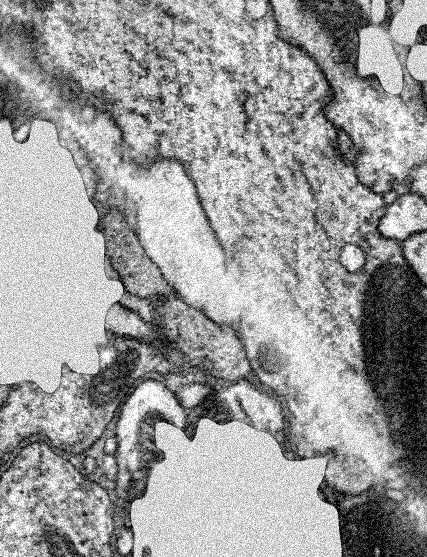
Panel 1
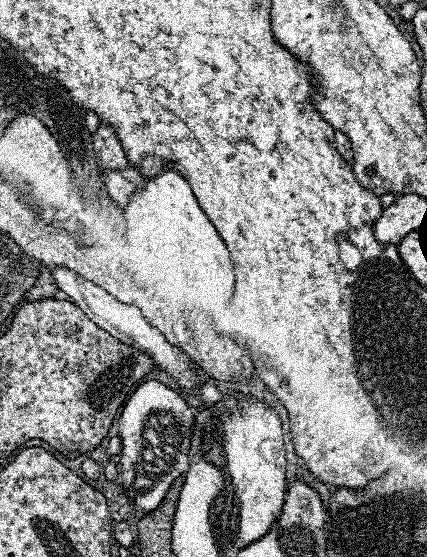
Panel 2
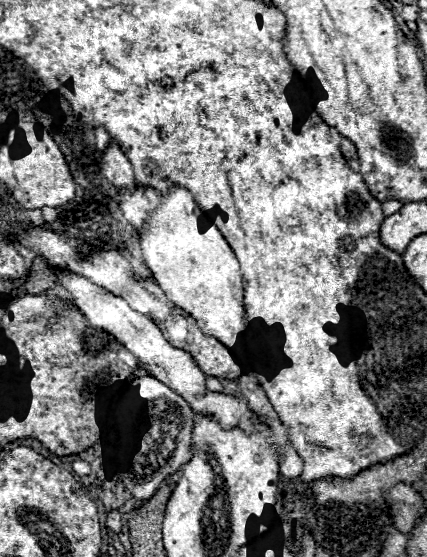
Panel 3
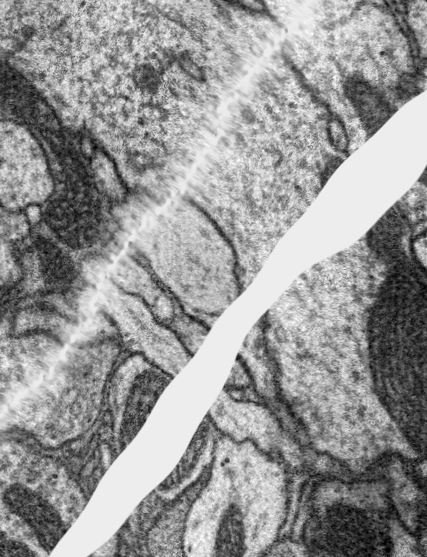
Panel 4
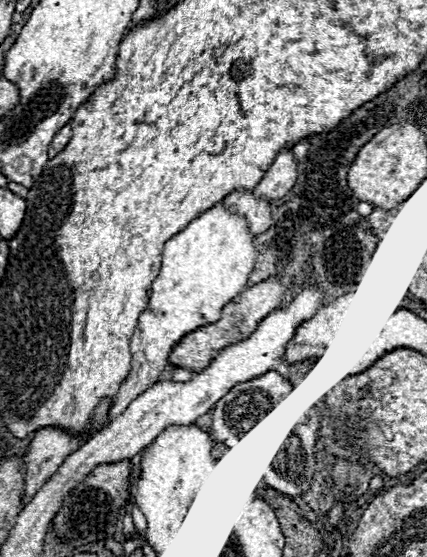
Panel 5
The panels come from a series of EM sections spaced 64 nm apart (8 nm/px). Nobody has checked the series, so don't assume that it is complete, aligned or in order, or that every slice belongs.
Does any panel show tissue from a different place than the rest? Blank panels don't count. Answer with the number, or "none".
none

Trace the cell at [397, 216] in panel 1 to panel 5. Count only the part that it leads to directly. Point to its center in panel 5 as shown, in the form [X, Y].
[4, 210]

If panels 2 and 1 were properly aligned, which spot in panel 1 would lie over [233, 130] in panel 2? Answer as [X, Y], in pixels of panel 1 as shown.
[233, 130]

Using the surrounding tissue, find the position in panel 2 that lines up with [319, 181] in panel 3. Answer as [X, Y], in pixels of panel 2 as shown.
[313, 176]

